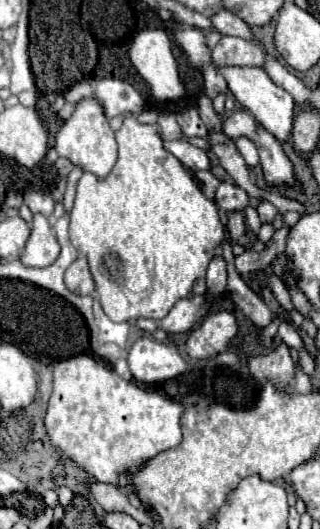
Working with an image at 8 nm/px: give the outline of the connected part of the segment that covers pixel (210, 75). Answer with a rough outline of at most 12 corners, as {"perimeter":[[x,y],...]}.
{"perimeter":[[203,69],[209,99],[227,91],[225,79],[213,69]]}

